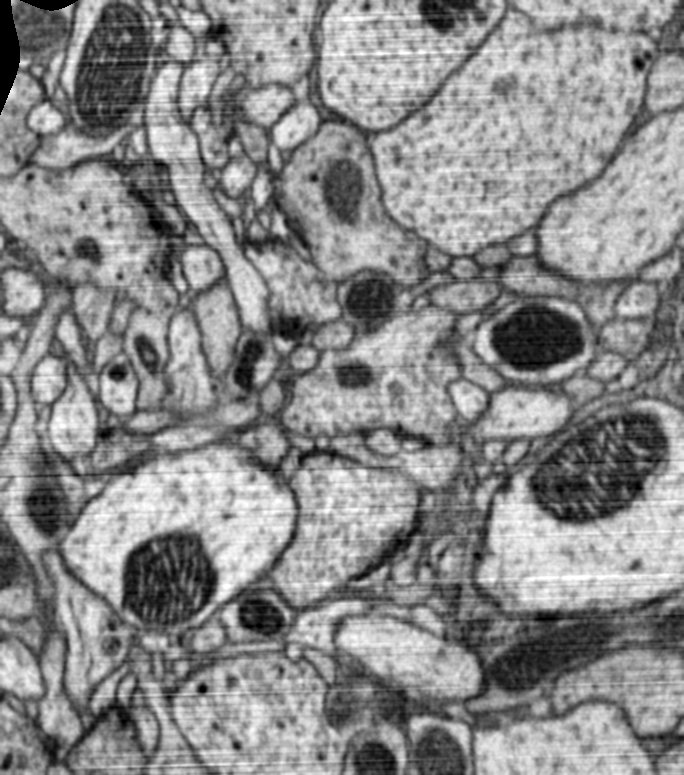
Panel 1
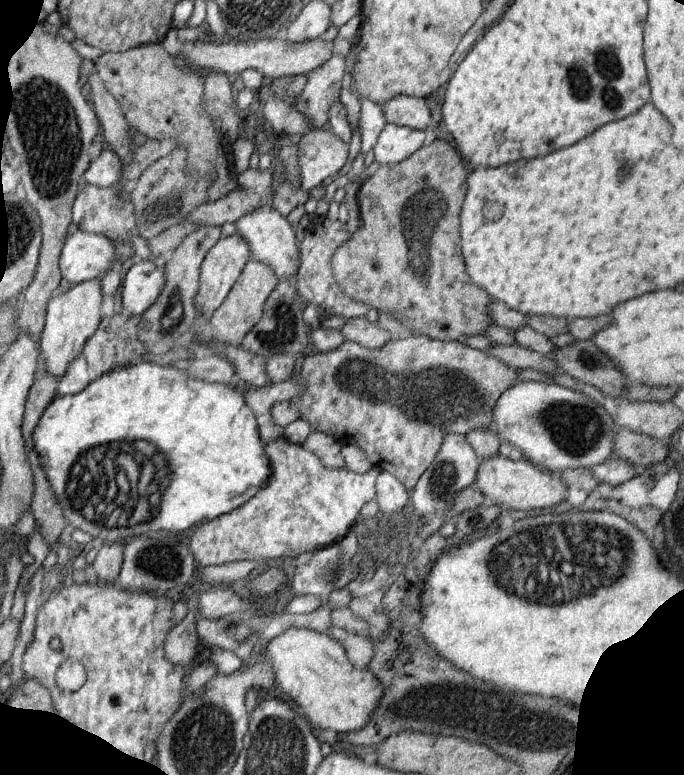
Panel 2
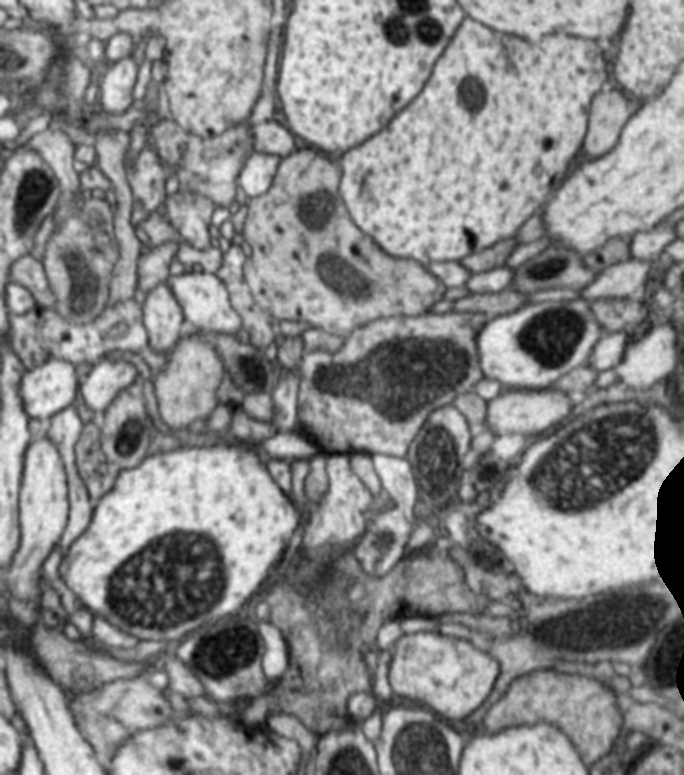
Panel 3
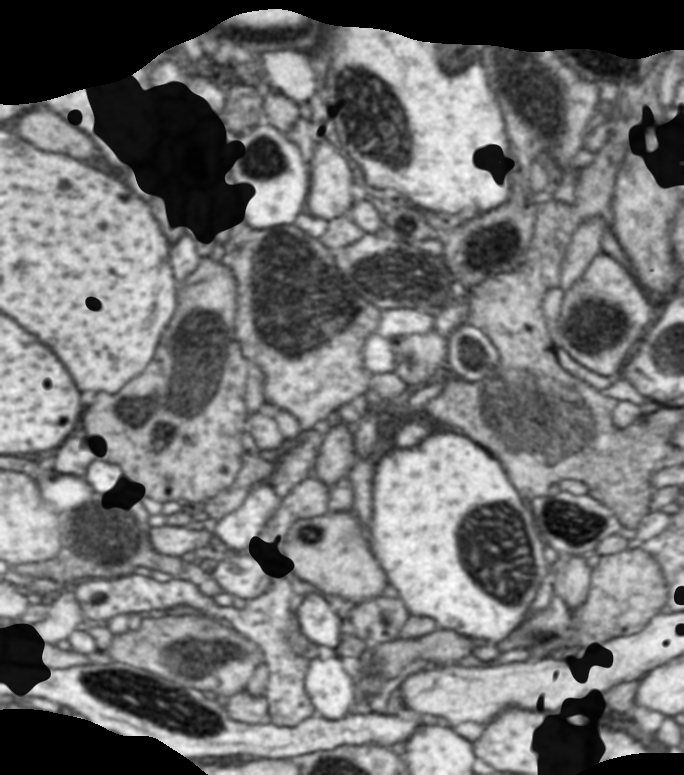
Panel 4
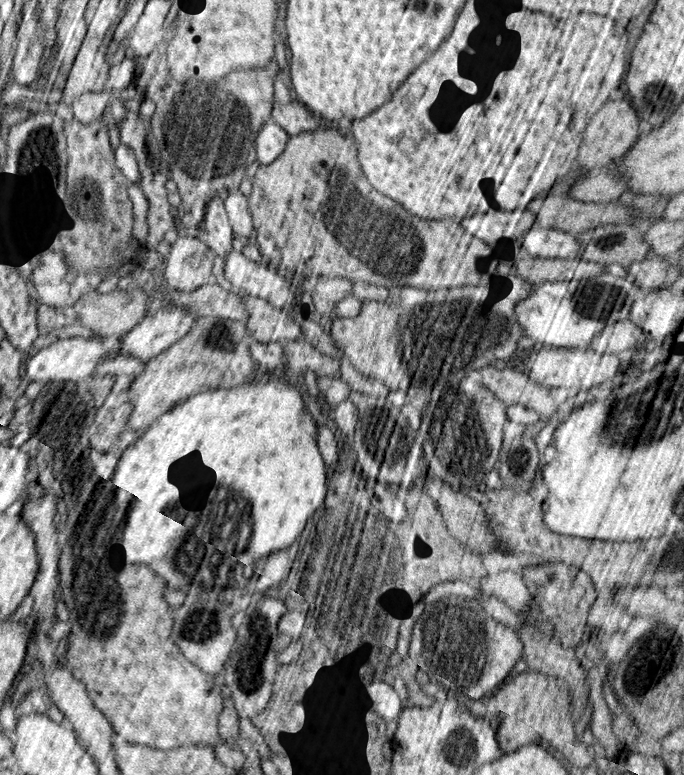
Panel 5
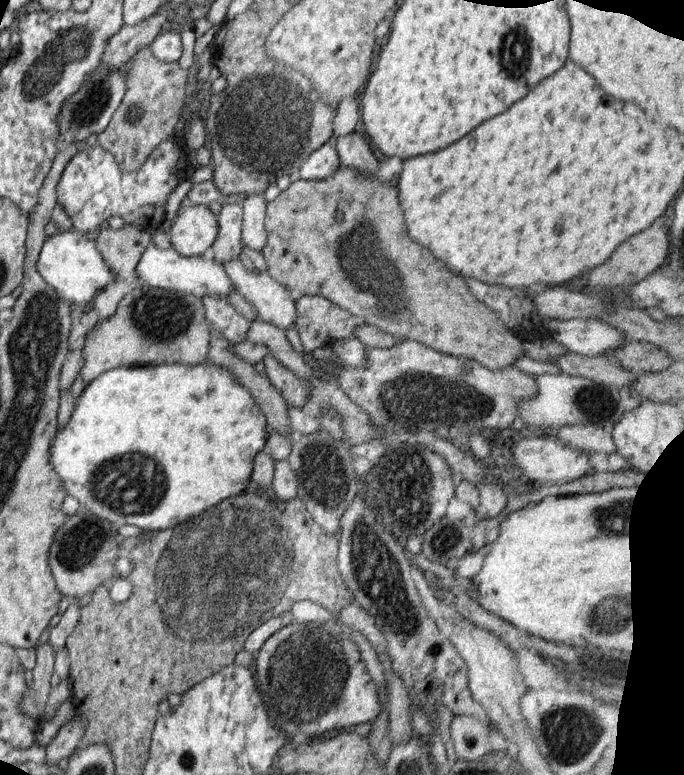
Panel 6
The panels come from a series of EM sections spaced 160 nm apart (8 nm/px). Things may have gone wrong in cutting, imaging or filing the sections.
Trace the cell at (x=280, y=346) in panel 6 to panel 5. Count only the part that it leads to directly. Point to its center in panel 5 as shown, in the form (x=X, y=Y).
(x=264, y=324)

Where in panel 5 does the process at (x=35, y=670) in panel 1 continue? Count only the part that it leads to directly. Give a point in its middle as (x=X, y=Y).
(x=46, y=750)

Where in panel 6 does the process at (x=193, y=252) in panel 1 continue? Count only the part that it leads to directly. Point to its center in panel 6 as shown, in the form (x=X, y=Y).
(x=275, y=304)

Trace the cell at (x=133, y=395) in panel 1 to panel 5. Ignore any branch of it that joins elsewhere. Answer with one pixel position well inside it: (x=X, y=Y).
(x=156, y=334)

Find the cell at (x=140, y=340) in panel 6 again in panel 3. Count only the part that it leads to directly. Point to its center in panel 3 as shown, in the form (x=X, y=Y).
(x=186, y=391)

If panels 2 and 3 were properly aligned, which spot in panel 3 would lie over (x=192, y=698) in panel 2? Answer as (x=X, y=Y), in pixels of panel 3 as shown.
(x=332, y=753)

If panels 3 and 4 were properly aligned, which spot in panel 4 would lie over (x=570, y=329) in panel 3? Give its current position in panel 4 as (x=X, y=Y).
(x=268, y=159)

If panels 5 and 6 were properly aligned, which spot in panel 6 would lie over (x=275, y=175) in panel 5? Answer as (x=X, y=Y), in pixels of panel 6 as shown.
(x=309, y=193)

